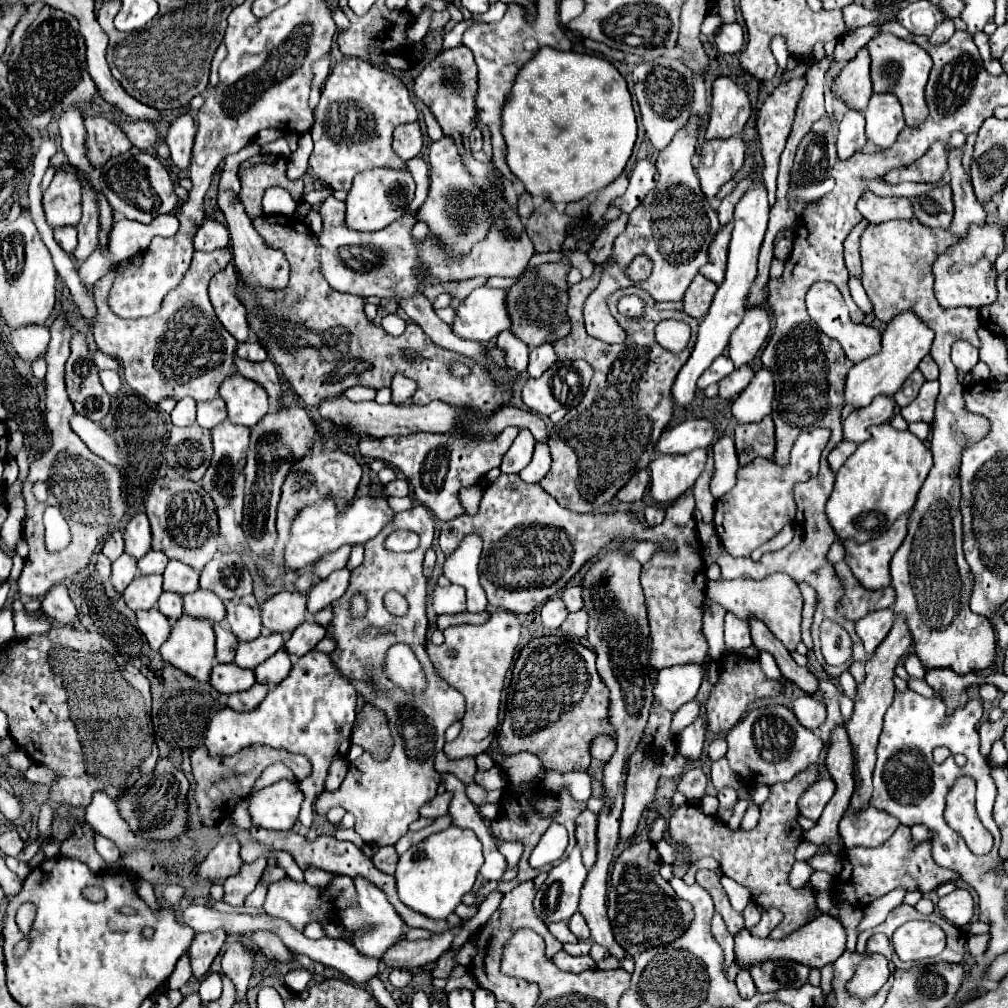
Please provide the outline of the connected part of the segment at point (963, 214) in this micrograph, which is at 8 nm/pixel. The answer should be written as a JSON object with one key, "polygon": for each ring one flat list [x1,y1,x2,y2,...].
{"polygon":[[956,147,950,149,948,171,950,171,950,185,954,191,954,219,948,231,952,231,958,237,964,237,964,231,968,231,972,223,986,221,986,213,972,191,968,173,962,167,962,149,956,149]]}

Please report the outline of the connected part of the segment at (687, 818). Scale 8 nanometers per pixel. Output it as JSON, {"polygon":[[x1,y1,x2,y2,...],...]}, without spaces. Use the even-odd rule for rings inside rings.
{"polygon":[[812,765,804,771,800,771,794,779,790,779,788,783,774,783,770,785,770,797,766,799,766,803,762,805,762,815,760,815,760,821,758,825,752,829,752,831,744,831,744,829,736,829,736,831,730,831,730,827,726,823,722,823,720,819,712,817,712,815,704,815,702,807,696,805,696,803,684,803,682,807,678,807,674,811,674,815,670,817,668,821,668,833,670,833,670,839,680,847,684,849,688,855,690,855,690,865,696,863,698,859,702,857,714,857,718,863,720,863,720,869,726,877,734,879,737,883,740,883,752,893,752,901,758,905,758,907,776,907,782,911,784,919,778,923,778,927,772,931,772,939,782,939,784,935,790,935,796,927,802,927,804,923,808,923,812,919,812,911,816,911,816,897,814,897,814,889,810,889,810,885,804,885,800,889,794,889,790,883,788,883,788,875,792,871,794,865,794,849,804,841,804,831,802,827,798,825,796,817,798,817,798,799,800,795,818,781,818,767]]}

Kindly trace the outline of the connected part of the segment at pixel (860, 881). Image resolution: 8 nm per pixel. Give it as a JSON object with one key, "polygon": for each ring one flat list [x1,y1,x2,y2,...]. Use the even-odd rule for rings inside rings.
{"polygon":[[900,825,894,835,880,847,874,849,864,849,864,847,854,847,846,849,844,853,844,869,836,877,836,895,840,901,848,901,852,905,858,905,864,909,866,905,872,903,872,899,878,899,880,895,886,895,892,891,892,887,904,887,908,891,922,891,928,893,936,889,942,883,956,881,958,875,950,869,944,869,934,863,930,855,930,843,922,841,918,847,910,843,910,829]]}

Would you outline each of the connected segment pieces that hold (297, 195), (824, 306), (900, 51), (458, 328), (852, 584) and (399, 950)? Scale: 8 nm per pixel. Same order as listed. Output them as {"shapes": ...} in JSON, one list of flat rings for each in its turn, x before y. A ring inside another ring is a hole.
{"shapes":[[[256,155,240,163,240,201,246,207,250,219,262,215,262,195,268,187,284,187,286,191,290,191,294,201,302,199,302,181,286,179,286,165,274,165,274,161,276,157,268,161,268,155]],[[814,283,810,289,808,289,808,295,806,295,806,307,808,307,808,313,810,317,818,323,818,327,832,339,836,339,844,353,848,355,848,359,852,363,858,363,858,361,864,361,872,355,876,355,880,351,880,331,874,329,874,327,868,327,864,323,856,325,850,321,848,317,848,307,840,295,840,291,832,285,832,283]],[[876,35,866,45,870,53,870,77,874,93,894,93,904,109,904,119,908,127,918,127,928,119,928,103,926,103,926,83,932,67,930,55,912,41,898,39,894,35]],[[478,287,456,309,452,331,462,339,492,341,510,327,502,289]],[[844,561,834,564,834,568,845,589,837,609,849,621,856,622,864,615,868,615,870,611,886,609,886,607,894,605,894,589,892,587,884,587,880,591,870,591,858,583]],[[446,931,440,935,432,935,432,939,422,939,422,941,406,941,402,939,400,943,392,945,386,949,386,953,380,957,380,961,388,967,398,967,398,969,416,969,422,967,430,961,436,961,452,943,456,931]]]}

